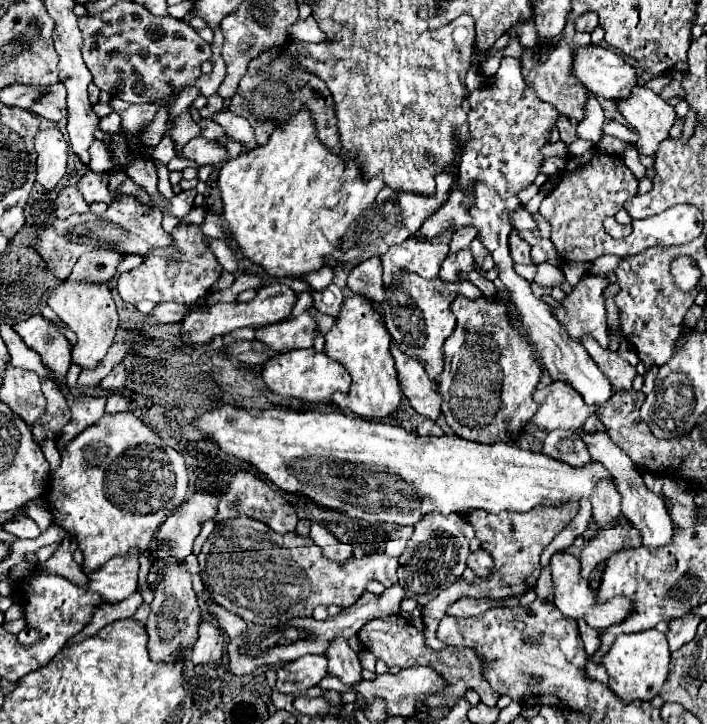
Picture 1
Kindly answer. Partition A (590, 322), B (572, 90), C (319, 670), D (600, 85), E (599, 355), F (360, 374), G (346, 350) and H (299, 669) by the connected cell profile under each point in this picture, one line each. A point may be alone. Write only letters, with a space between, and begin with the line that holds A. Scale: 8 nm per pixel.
A
B
C H
D
E
F G

